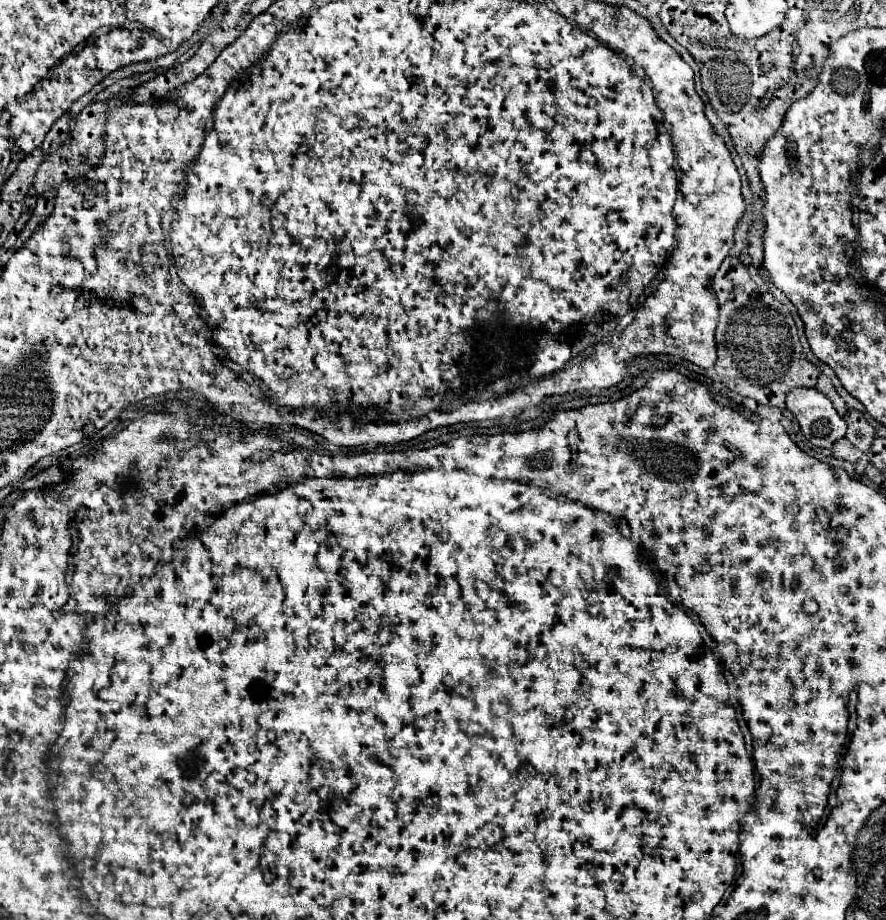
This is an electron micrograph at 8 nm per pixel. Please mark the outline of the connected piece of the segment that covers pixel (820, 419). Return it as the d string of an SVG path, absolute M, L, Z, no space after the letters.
M792 389L786 395L786 409L800 423L804 437L816 447L832 447L846 435L846 421L818 389Z

